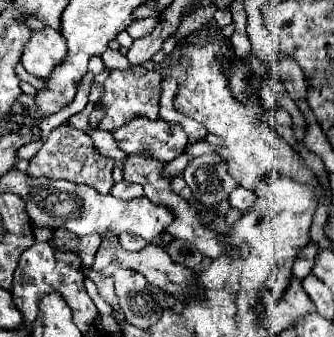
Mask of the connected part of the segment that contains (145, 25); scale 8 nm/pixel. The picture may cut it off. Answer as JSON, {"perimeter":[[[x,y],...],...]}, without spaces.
{"perimeter":[[[141,18],[141,20],[135,20],[135,24],[131,24],[131,28],[127,28],[127,32],[133,38],[143,38],[143,36],[151,34],[157,24],[159,24],[157,18]]]}

